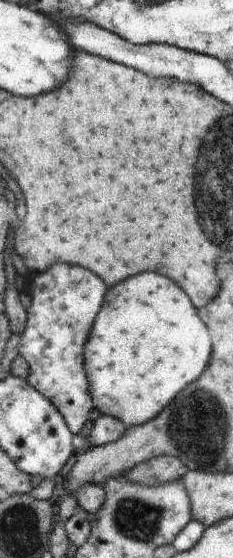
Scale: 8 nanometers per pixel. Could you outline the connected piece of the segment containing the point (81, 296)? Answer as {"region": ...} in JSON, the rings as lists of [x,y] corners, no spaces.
{"region":[[[53,265],[53,269],[45,273],[37,273],[31,283],[31,305],[27,309],[27,325],[25,331],[20,336],[19,353],[27,362],[29,375],[26,380],[35,386],[42,394],[46,395],[53,405],[64,415],[72,433],[76,435],[83,429],[83,425],[89,419],[89,413],[93,409],[89,386],[87,385],[87,375],[84,368],[85,343],[91,333],[91,327],[105,301],[107,287],[105,283],[93,275],[91,271],[83,267],[69,267],[69,265]]]}

